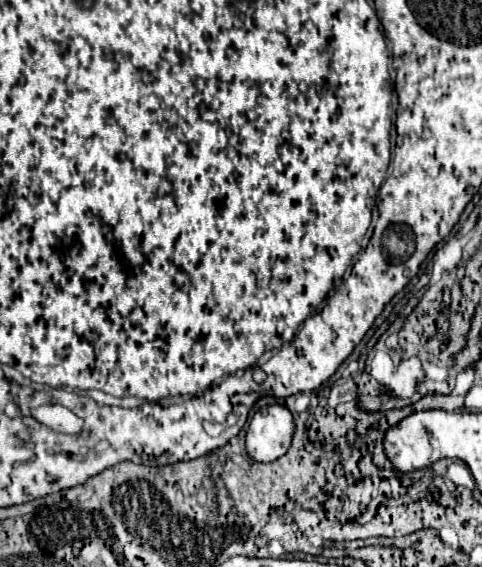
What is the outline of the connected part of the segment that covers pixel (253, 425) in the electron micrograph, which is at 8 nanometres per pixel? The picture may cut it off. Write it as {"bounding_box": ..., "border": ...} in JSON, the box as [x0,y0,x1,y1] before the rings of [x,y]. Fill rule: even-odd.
{"bounding_box":[247,405,295,463],"border":[[[283,405],[259,409],[247,429],[247,453],[255,461],[269,463],[287,453],[295,431],[293,415]]]}

